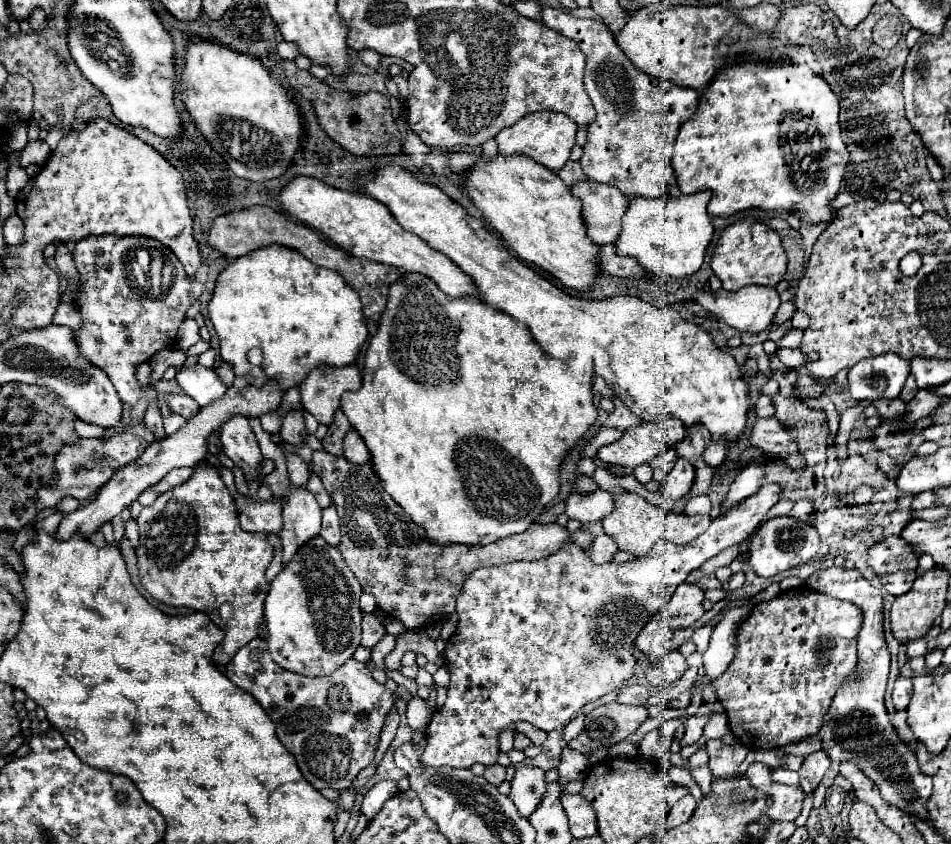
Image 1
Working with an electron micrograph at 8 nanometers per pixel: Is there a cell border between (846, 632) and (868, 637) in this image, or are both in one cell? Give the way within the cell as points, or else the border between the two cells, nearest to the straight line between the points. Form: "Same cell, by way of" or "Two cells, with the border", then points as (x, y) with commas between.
Two cells, with the border (813, 589), (815, 592), (822, 592), (836, 599), (852, 602), (862, 612), (862, 626), (856, 639), (858, 665), (856, 665), (855, 671), (839, 687)

